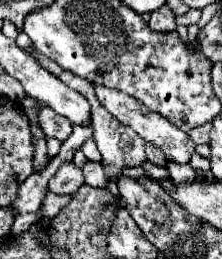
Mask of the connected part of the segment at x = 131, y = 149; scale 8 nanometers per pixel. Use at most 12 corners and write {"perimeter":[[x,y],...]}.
{"perimeter":[[52,60],[38,62],[90,102],[94,140],[108,180],[146,162],[144,140],[94,96],[92,84]]}

